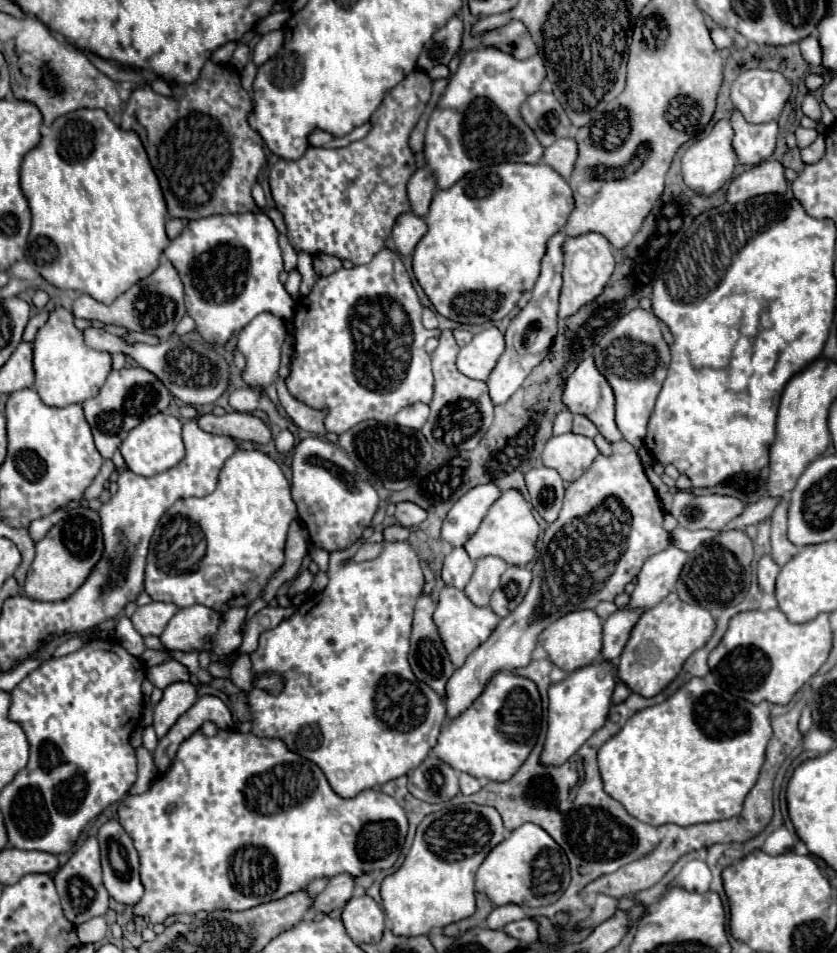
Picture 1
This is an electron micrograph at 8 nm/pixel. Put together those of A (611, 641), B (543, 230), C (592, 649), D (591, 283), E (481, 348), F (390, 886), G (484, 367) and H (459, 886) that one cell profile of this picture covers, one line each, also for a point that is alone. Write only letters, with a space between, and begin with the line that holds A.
A
B
C
D
E G
F H

